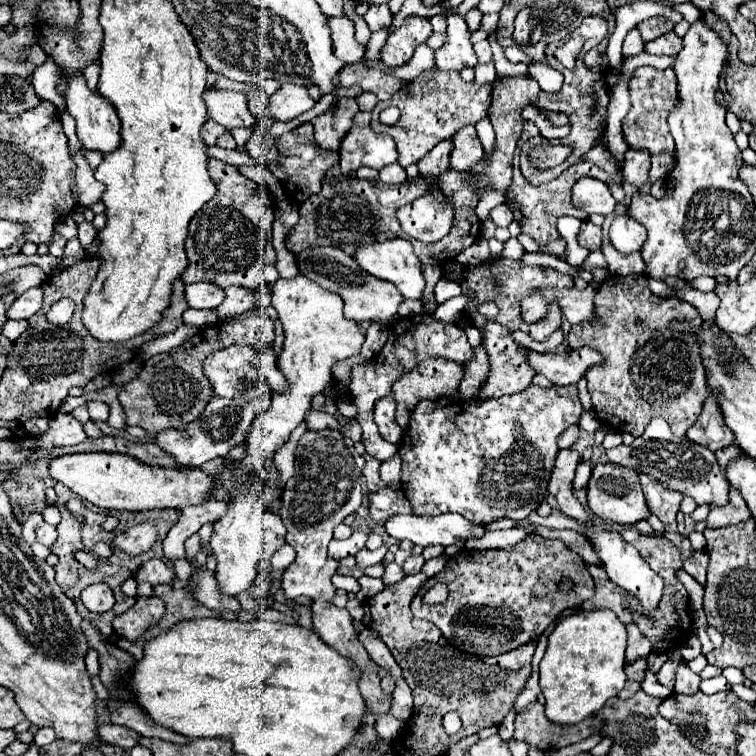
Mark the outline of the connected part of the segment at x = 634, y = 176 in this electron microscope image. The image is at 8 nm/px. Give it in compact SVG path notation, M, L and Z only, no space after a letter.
M628 150L626 152L626 160L624 160L624 180L632 182L636 188L642 188L648 180L648 172L650 172L650 154L646 150Z

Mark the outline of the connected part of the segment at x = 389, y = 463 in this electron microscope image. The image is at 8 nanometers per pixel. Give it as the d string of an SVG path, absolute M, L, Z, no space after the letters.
M398 454L382 462L380 476L384 482L400 482L400 456Z

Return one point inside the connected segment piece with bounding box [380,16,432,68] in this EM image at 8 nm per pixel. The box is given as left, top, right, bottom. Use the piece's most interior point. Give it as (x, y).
(400, 46)

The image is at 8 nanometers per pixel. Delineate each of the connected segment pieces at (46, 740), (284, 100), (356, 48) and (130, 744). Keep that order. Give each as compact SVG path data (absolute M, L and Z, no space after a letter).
M44 727L38 730L38 734L34 736L34 742L38 744L38 746L46 746L46 744L50 744L57 739L56 733L53 728Z
M282 84L270 96L270 112L280 122L290 122L292 118L308 112L314 104L316 100L310 98L308 90L296 84Z
M328 18L330 22L333 52L348 64L360 62L366 52L366 46L356 42L354 38L354 24L346 18Z
M102 724L96 728L96 734L98 734L98 744L114 744L120 748L134 748L138 744L138 734L124 726Z

